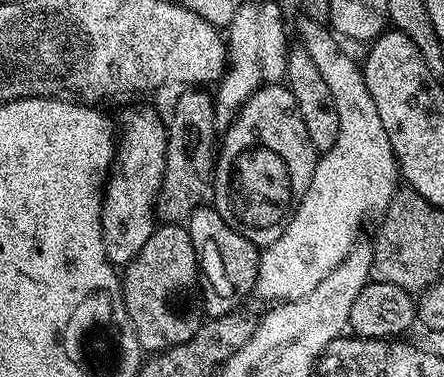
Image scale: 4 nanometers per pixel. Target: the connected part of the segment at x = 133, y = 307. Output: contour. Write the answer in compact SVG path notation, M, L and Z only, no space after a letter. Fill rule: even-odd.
M180 223L157 224L150 239L146 239L142 246L142 251L134 255L134 259L122 273L126 311L134 323L141 350L155 355L185 340L186 333L176 326L180 317L172 313L172 297L186 292L192 281L194 285L197 277L196 252L194 243L190 243L187 228Z

